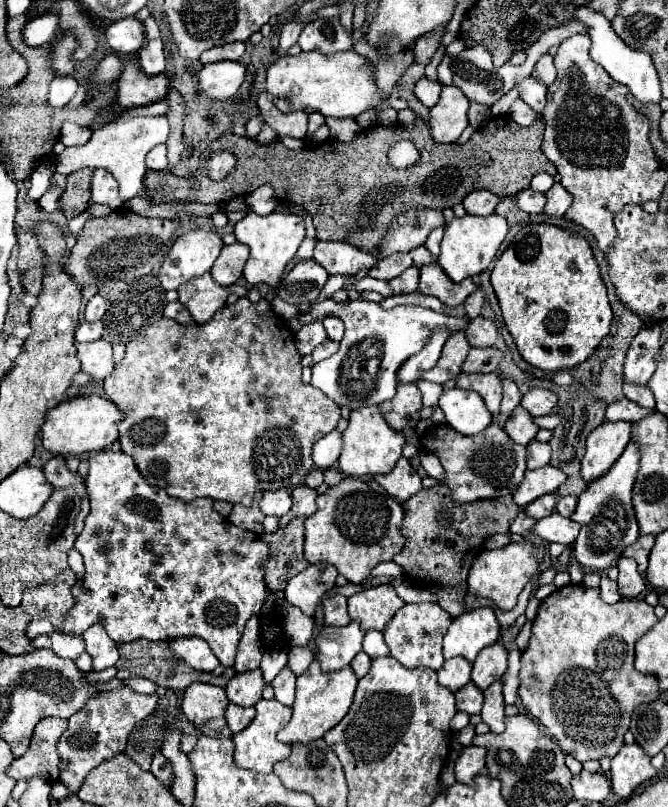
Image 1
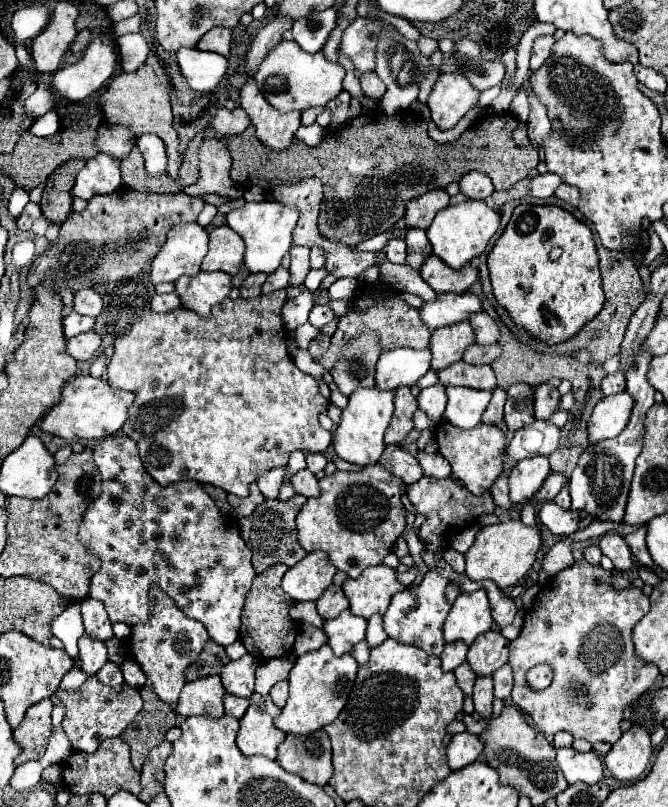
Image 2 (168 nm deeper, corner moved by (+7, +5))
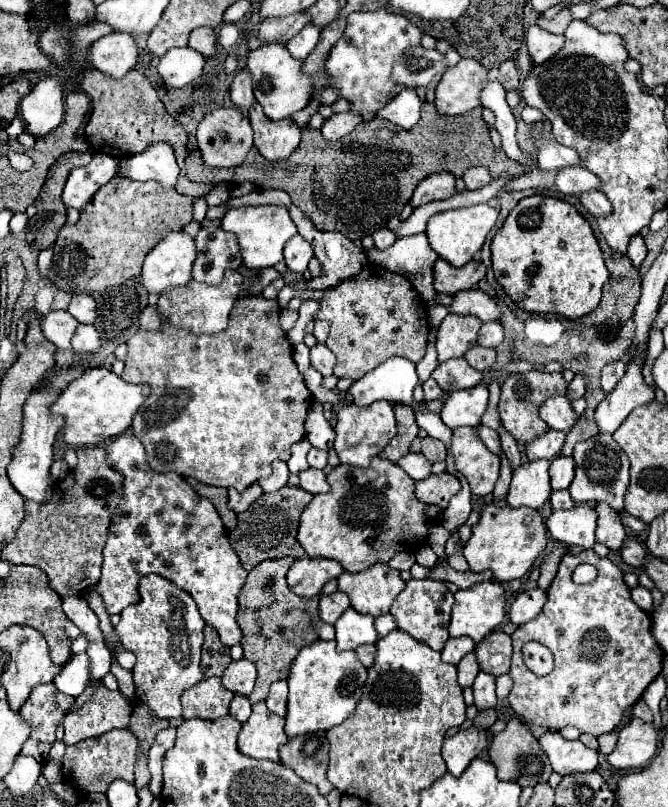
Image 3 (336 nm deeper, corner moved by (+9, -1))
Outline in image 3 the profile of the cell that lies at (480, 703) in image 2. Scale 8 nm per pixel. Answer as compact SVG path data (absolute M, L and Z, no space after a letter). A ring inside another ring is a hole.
M482 672L476 676L474 680L474 704L478 710L486 710L486 708L494 708L496 706L496 678L492 678L492 674Z

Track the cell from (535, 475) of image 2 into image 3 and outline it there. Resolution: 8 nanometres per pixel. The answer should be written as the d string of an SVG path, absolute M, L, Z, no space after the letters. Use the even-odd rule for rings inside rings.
M532 460L520 464L512 474L512 484L508 490L508 504L518 506L530 506L540 508L552 492L550 476L548 476L550 462L548 460Z

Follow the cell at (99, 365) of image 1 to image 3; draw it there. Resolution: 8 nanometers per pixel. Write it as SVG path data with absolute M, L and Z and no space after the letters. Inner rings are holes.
M78 324L72 338L72 350L78 356L90 356L96 350L100 350L100 338L92 324Z

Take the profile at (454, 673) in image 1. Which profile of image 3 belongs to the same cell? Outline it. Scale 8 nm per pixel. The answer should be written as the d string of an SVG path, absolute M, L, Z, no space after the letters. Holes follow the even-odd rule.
M460 636L460 638L448 638L446 646L442 648L442 658L444 662L450 664L458 664L468 652L472 652L476 648L476 644L472 642L472 638L468 636Z

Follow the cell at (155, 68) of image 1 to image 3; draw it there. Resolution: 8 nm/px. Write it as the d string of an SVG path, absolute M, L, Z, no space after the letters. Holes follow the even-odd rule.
M108 34L92 42L88 50L90 64L112 78L122 78L138 60L138 46L130 34Z

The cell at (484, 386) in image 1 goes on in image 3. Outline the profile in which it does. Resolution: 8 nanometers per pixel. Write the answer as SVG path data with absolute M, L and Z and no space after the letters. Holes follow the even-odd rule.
M452 358L448 362L442 362L432 372L432 378L440 384L442 390L454 392L462 388L472 388L482 382L482 372L474 370L466 358Z

